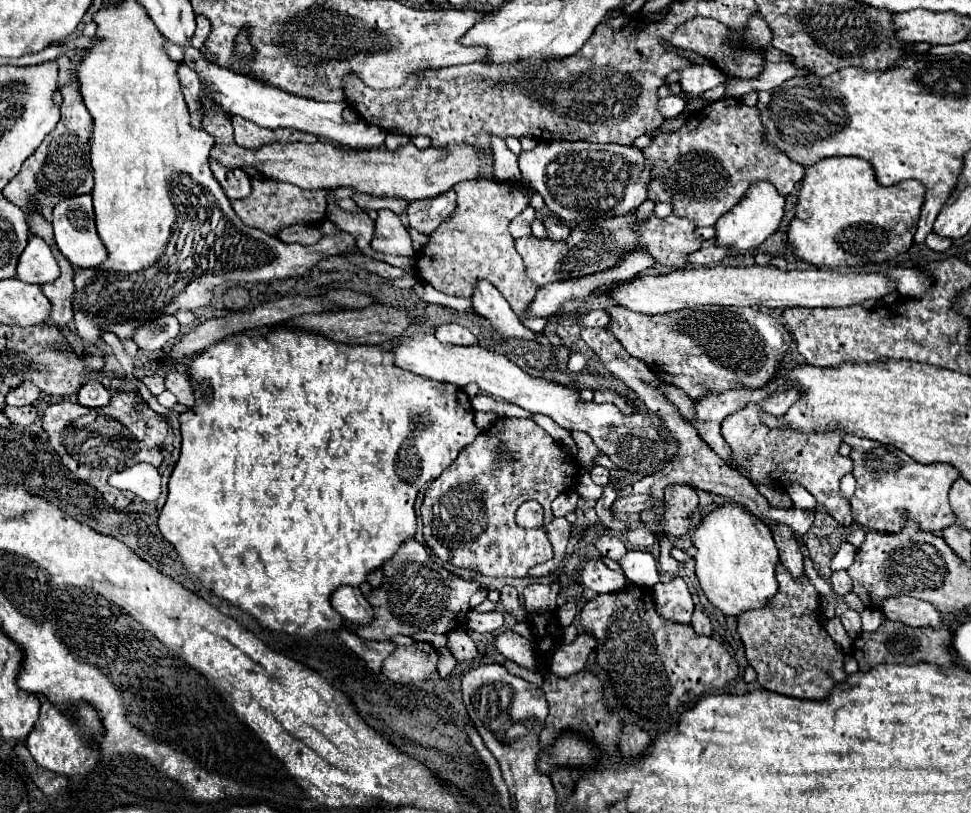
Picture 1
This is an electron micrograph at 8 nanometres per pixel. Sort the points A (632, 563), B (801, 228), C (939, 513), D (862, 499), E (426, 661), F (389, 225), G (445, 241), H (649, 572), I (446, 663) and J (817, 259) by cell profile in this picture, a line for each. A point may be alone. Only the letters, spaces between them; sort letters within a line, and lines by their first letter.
A H
B J
C D
E
F
G
I

